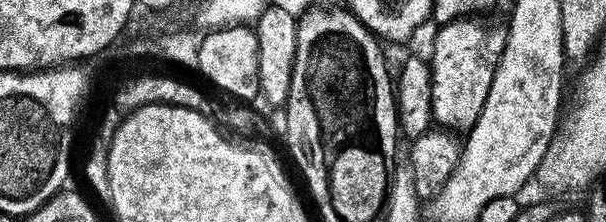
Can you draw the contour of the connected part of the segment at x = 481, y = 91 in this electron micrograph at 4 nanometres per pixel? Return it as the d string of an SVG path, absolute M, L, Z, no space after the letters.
M454 20L442 25L433 42L433 120L453 132L468 132L476 123L501 58L502 35L488 34L473 21L477 20Z

